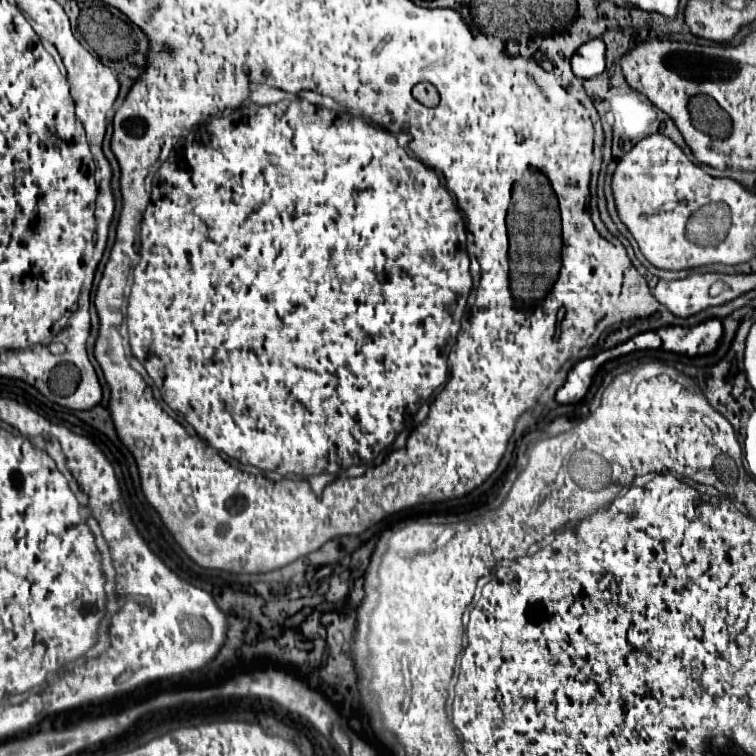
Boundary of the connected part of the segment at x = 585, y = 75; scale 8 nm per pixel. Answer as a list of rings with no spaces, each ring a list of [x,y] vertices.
[[[602,39],[588,41],[576,49],[572,55],[572,71],[580,79],[592,79],[600,75],[606,69],[606,57],[604,57],[606,45]]]

